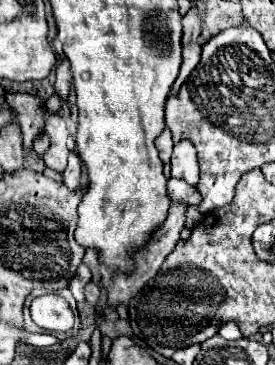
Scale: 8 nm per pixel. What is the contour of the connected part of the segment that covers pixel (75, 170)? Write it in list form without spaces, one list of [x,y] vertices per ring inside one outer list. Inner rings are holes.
[[[70,153],[70,157],[68,157],[68,167],[66,167],[66,171],[62,173],[62,177],[64,177],[64,185],[68,187],[68,189],[78,189],[78,185],[80,185],[80,175],[82,175],[82,163],[80,163],[80,157],[76,155],[76,153]]]

